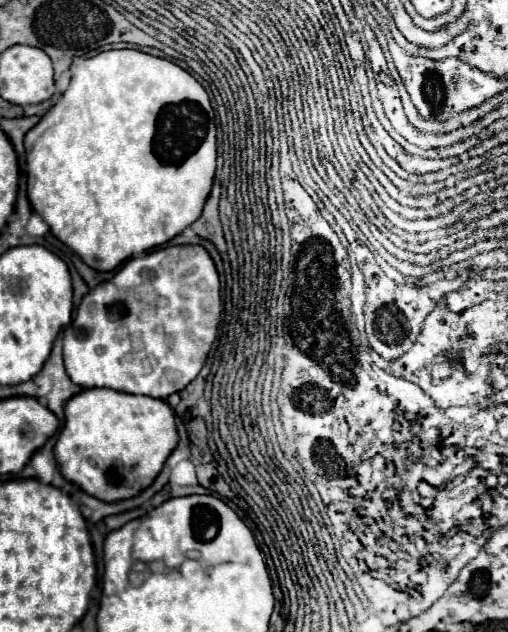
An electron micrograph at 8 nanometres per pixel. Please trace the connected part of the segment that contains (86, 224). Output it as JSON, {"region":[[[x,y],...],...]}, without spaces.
{"region":[[[135,49],[103,51],[91,59],[85,59],[81,65],[73,69],[69,89],[47,111],[47,115],[43,115],[43,119],[25,135],[25,149],[27,149],[27,177],[29,177],[27,195],[33,211],[41,215],[45,223],[51,227],[51,233],[67,247],[71,247],[89,267],[97,271],[105,271],[105,269],[109,271],[129,257],[135,257],[143,251],[149,251],[151,247],[171,241],[175,235],[179,235],[185,227],[189,227],[193,221],[201,217],[215,175],[215,157],[217,157],[215,113],[203,85],[195,77],[191,77],[185,69],[177,67],[175,63]]]}

